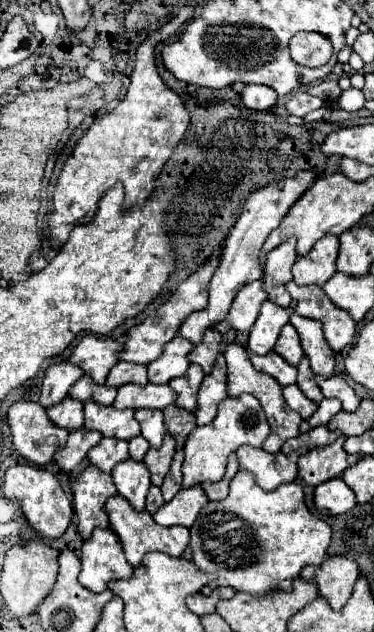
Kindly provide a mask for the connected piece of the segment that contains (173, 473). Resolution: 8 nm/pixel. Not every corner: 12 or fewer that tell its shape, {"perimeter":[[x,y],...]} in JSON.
{"perimeter":[[177,451],[161,485],[165,501],[181,489],[183,451]]}

